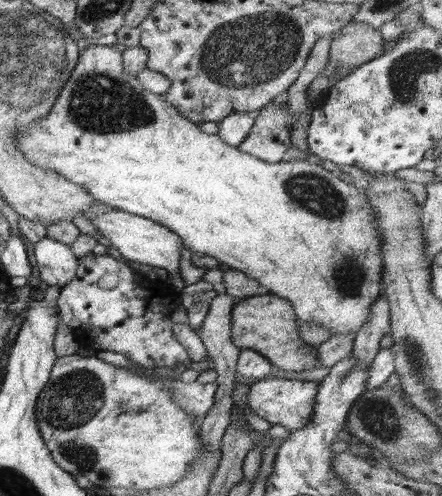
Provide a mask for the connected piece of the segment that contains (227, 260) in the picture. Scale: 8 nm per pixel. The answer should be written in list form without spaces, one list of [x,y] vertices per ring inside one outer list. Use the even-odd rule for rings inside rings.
[[[88,46],[78,57],[78,64],[70,72],[70,78],[62,86],[52,111],[36,123],[30,124],[26,130],[18,134],[16,145],[24,153],[24,157],[42,169],[52,169],[60,175],[64,175],[70,182],[83,186],[97,201],[106,203],[116,210],[149,218],[166,228],[170,228],[174,234],[180,236],[182,244],[193,253],[200,253],[220,260],[222,264],[228,264],[230,268],[244,272],[246,276],[254,278],[268,289],[272,295],[285,298],[290,301],[299,322],[314,322],[326,328],[330,335],[356,334],[366,318],[370,316],[370,308],[374,300],[382,291],[382,238],[378,224],[374,224],[376,212],[372,210],[368,198],[364,192],[356,188],[354,184],[348,184],[337,176],[337,173],[328,171],[320,163],[310,163],[308,160],[288,159],[276,163],[269,163],[246,154],[238,147],[230,146],[218,136],[218,134],[206,134],[202,132],[200,124],[188,121],[178,110],[166,102],[164,95],[146,91],[142,82],[134,74],[126,74],[122,53],[117,52],[112,46]]]

